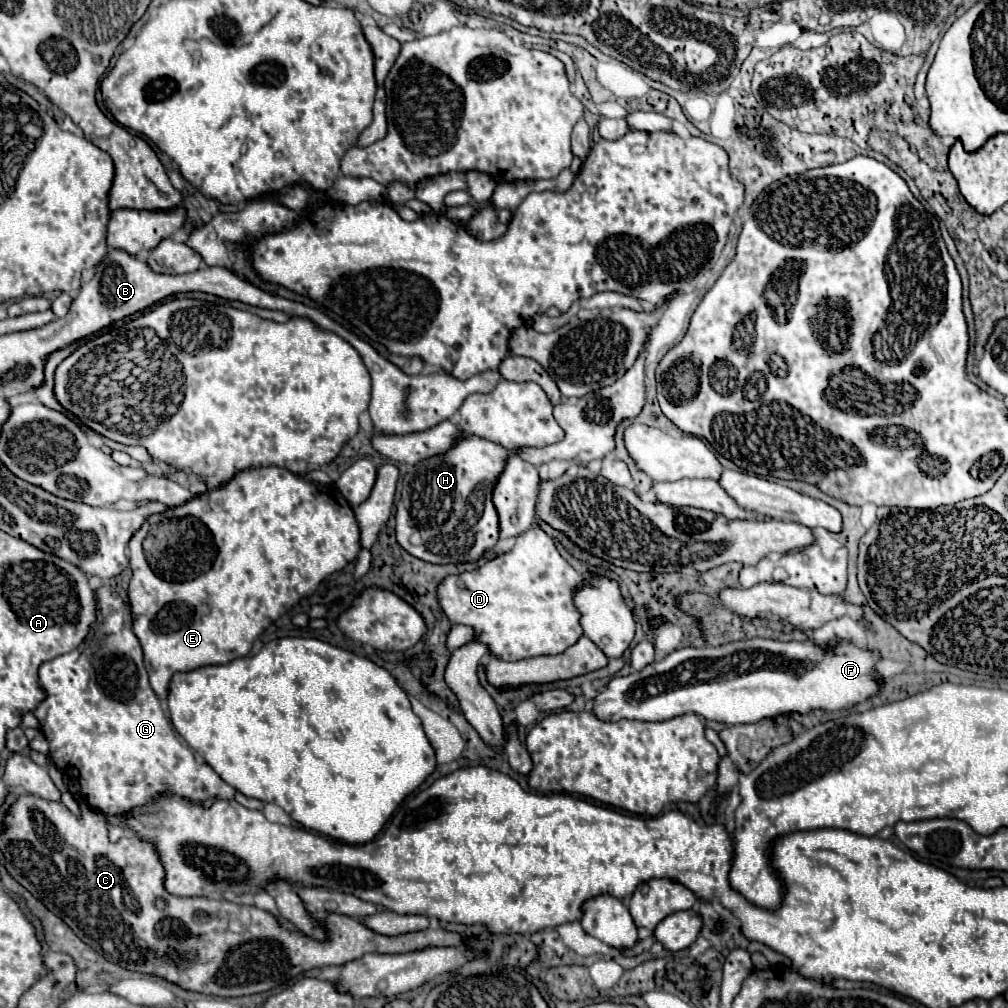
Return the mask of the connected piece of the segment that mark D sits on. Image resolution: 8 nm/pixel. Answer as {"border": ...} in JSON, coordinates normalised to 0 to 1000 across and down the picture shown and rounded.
{"border":[[[530,521],[512,533],[512,539],[506,547],[486,553],[478,563],[470,566],[440,572],[433,582],[433,590],[435,600],[446,618],[468,622],[472,628],[470,636],[484,640],[486,650],[500,656],[514,656],[532,650],[554,650],[571,638],[571,634],[577,630],[577,622],[573,618],[575,608],[567,598],[567,586],[577,578],[581,578],[581,574],[575,574],[575,568],[571,568],[571,564],[560,557],[550,537],[538,527],[538,523]]]}

